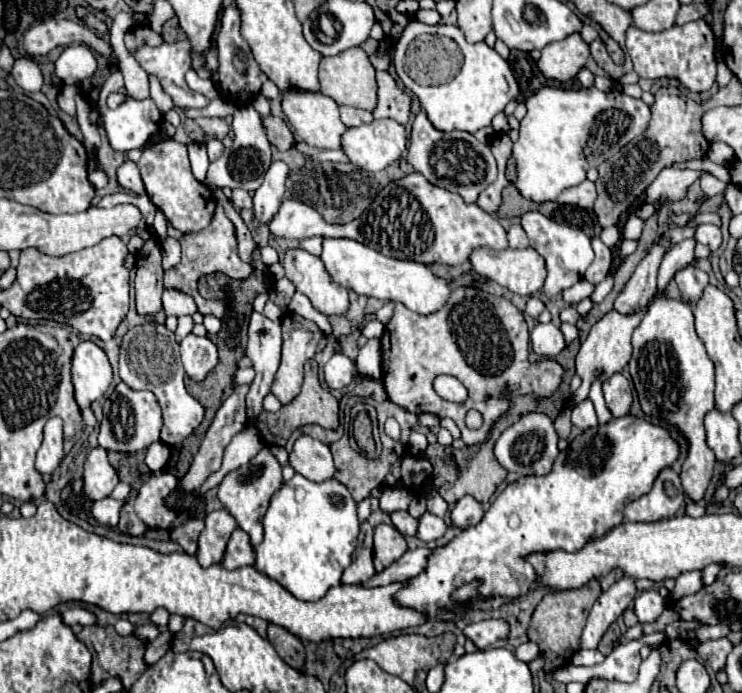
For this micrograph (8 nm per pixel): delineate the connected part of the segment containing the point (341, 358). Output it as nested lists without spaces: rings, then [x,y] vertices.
[[[334,354],[324,366],[324,380],[330,390],[346,388],[356,376],[356,366],[346,354]]]

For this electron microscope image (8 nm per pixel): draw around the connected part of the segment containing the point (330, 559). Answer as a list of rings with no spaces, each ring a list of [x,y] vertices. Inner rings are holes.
[[[296,474],[292,480],[284,482],[270,500],[268,512],[264,516],[264,540],[256,548],[256,570],[276,580],[298,600],[320,600],[332,586],[340,586],[342,572],[350,564],[350,556],[358,542],[358,526],[360,522],[356,518],[356,502],[344,484],[336,482],[334,478],[310,482],[308,478]]]

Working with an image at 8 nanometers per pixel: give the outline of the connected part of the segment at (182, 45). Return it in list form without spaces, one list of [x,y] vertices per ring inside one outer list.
[[[188,40],[172,42],[172,44],[160,44],[158,48],[142,46],[134,58],[140,62],[140,66],[148,74],[156,74],[162,82],[162,88],[178,108],[206,108],[208,98],[192,92],[188,84],[184,82],[186,70],[192,68],[190,62],[190,44]]]

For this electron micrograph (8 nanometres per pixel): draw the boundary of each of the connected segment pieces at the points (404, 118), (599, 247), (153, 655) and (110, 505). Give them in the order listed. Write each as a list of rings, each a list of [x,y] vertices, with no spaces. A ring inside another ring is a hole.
[[[376,72],[378,80],[378,106],[374,118],[394,118],[406,124],[410,118],[410,96],[396,84],[388,72]]]
[[[592,238],[592,248],[594,248],[594,252],[596,252],[596,258],[594,258],[594,262],[590,264],[590,268],[586,270],[586,280],[588,282],[592,282],[592,284],[598,284],[598,282],[602,282],[606,276],[608,276],[608,272],[610,272],[610,264],[612,264],[612,252],[610,252],[610,248],[600,240],[600,238]]]
[[[160,632],[156,640],[152,640],[146,648],[146,662],[148,664],[154,664],[158,662],[168,650],[170,650],[170,644],[172,644],[172,634],[170,632]]]
[[[108,496],[108,498],[102,498],[102,500],[94,502],[92,516],[102,526],[116,526],[118,524],[118,516],[120,516],[120,508],[122,508],[122,502],[118,502],[118,500]]]

